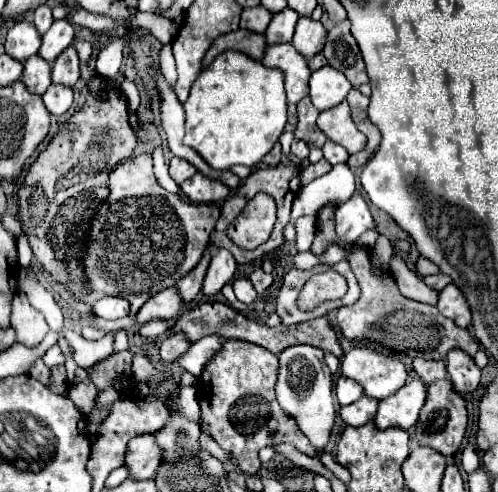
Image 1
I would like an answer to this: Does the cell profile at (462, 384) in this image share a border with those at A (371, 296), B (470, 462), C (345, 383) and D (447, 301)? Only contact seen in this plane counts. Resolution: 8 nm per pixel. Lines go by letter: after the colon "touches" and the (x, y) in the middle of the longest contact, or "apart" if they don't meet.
A: touches (459, 349)
B: apart
C: apart
D: apart

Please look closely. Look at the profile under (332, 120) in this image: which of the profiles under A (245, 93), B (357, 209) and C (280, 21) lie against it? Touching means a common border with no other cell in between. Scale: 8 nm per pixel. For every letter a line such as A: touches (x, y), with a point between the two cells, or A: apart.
A: apart
B: apart
C: apart

